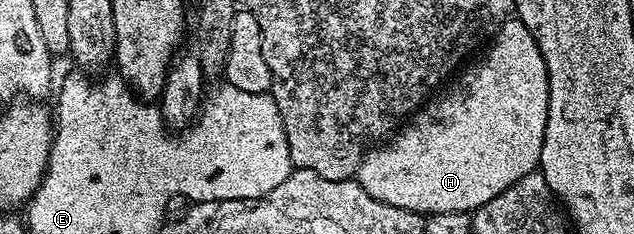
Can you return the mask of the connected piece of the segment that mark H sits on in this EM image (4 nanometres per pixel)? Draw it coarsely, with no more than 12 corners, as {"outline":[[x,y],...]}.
{"outline":[[517,16],[367,150],[356,180],[423,216],[538,169],[548,72]]}

